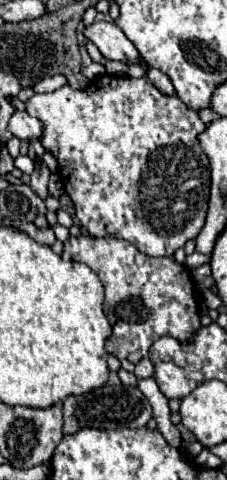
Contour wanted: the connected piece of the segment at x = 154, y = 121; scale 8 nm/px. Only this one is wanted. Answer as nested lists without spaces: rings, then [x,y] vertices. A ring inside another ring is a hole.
[[[106,74],[90,82],[86,90],[62,86],[50,94],[34,94],[26,102],[26,110],[44,124],[40,142],[46,152],[58,160],[60,176],[74,204],[76,218],[90,236],[120,236],[146,256],[172,256],[186,240],[198,236],[204,226],[210,188],[208,156],[198,144],[198,134],[206,130],[206,124],[198,112],[182,104],[178,96],[162,94],[148,76],[130,78]]]

